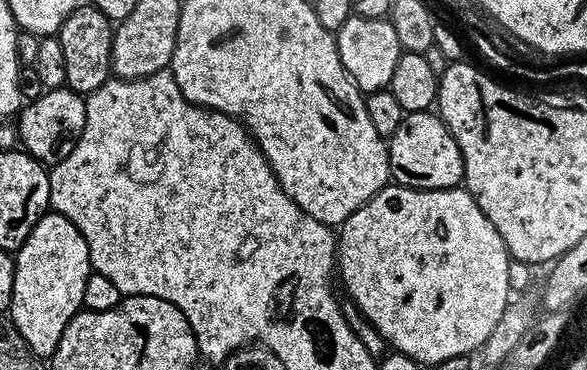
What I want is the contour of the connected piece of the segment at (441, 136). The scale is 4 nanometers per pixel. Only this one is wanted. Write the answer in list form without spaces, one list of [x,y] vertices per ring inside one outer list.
[[[432,112],[408,114],[388,146],[390,176],[396,184],[409,189],[419,185],[450,185],[456,189],[464,184],[462,149],[440,116]]]

